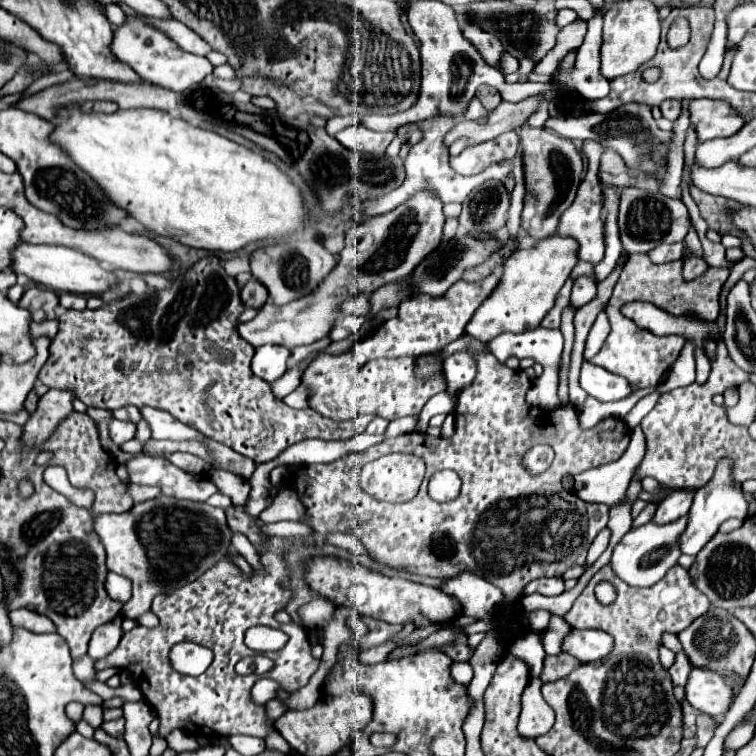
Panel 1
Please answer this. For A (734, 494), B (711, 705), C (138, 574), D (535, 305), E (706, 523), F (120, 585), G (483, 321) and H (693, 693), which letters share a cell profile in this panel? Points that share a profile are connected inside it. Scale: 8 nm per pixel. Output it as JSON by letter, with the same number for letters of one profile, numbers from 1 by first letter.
{"A":1,"B":2,"C":3,"D":4,"E":1,"F":5,"G":4,"H":2}

